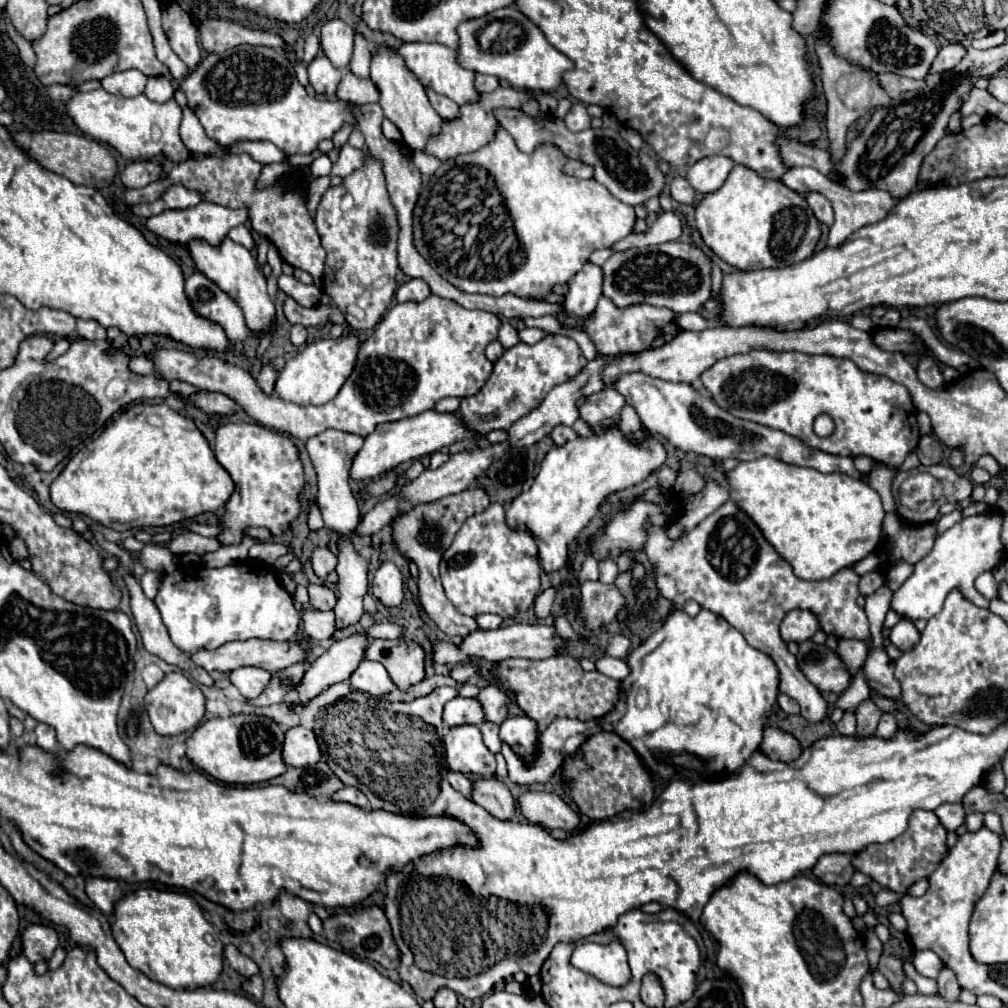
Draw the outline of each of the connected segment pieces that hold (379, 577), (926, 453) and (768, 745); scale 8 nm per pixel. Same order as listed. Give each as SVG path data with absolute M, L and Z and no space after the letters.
M384 561L378 567L372 581L372 593L384 607L398 607L402 603L404 583L402 583L400 569L394 563Z
M924 435L916 447L922 465L938 465L942 461L942 443L934 435Z
M766 727L760 751L766 753L770 759L794 761L800 757L802 747L792 733L786 733L786 731L776 729L776 727Z

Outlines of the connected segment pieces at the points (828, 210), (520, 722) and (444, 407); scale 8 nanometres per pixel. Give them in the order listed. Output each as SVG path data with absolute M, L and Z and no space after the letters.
M812 191L812 193L806 195L806 201L812 207L812 211L814 211L814 215L816 215L816 219L820 223L826 223L826 225L832 225L834 223L834 209L832 209L830 201L822 193Z
M508 717L500 725L500 739L508 743L522 757L534 755L534 741L538 739L536 725L530 717Z
M446 397L434 405L434 411L436 413L452 413L458 407L458 403L460 403L458 397Z

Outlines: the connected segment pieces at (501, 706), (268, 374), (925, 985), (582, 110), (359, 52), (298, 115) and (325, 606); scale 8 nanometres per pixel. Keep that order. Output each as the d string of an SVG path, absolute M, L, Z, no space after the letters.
M488 685L488 687L480 689L476 699L482 705L484 721L492 721L492 723L498 723L498 725L506 719L508 705L512 703L508 693L504 689L500 689L500 687L494 687L494 685Z
M264 367L264 369L262 369L262 373L260 373L260 377L258 377L256 381L258 381L258 385L260 385L260 389L262 389L264 393L274 393L276 371L274 371L272 367Z
M902 957L902 961L904 961L904 965L906 965L908 977L916 983L916 987L918 987L920 993L924 993L924 995L936 995L936 993L938 993L938 987L936 987L936 981L934 981L934 979L926 979L926 977L922 977L920 973L916 973L914 967L912 967L904 957Z
M574 103L572 109L568 111L568 115L564 117L566 127L570 131L582 131L582 129L590 129L590 115L586 113L586 105L584 103Z
M356 33L354 35L354 55L350 61L350 71L358 77L368 77L370 73L370 49L368 49L368 41L364 39L364 35Z
M238 45L220 55L208 55L196 71L192 71L182 83L180 89L188 97L188 107L200 119L208 137L216 139L222 147L232 145L238 139L250 141L270 141L286 155L308 155L318 149L322 139L332 139L336 131L344 125L356 125L356 115L350 105L344 101L318 101L308 97L306 89L294 75L294 67L290 59L278 53L272 47L260 45Z
M310 583L308 593L310 593L310 607L312 609L318 609L318 611L332 611L334 609L336 595L326 585Z

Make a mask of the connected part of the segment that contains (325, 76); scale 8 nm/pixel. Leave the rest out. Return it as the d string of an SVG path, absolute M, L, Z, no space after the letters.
M322 55L308 65L308 79L310 79L310 85L316 89L316 93L334 95L342 75L344 75L342 69L332 65L332 61Z

